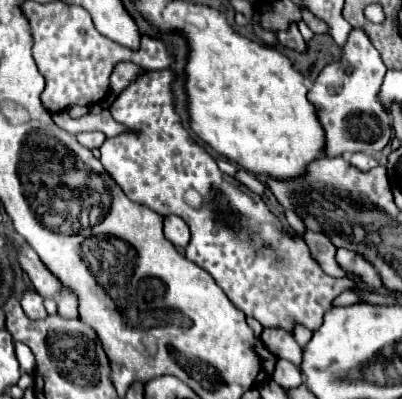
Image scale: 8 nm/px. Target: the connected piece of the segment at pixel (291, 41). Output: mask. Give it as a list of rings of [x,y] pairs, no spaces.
[[[292,26],[288,32],[278,32],[276,36],[278,36],[278,42],[280,42],[282,46],[290,48],[290,50],[296,50],[296,52],[300,52],[300,54],[304,54],[304,52],[308,50],[308,48],[306,48],[306,42],[304,42],[304,38],[302,38],[302,34],[298,32],[296,26]]]

